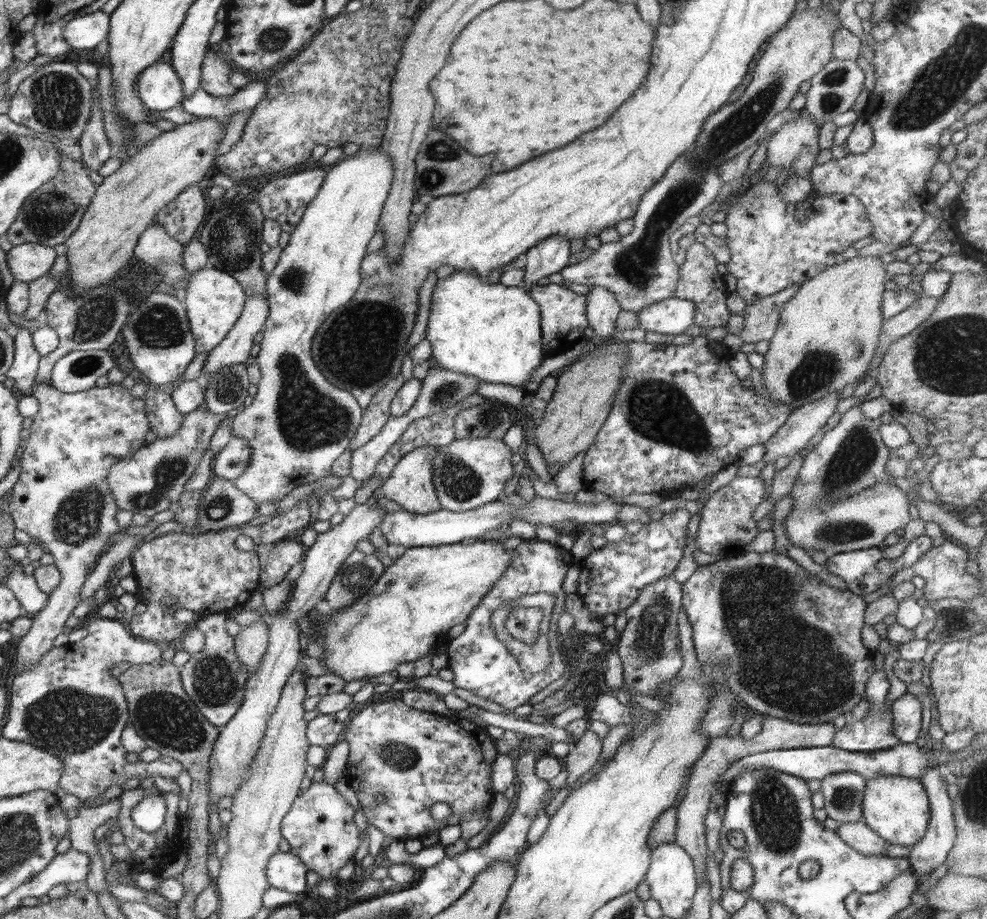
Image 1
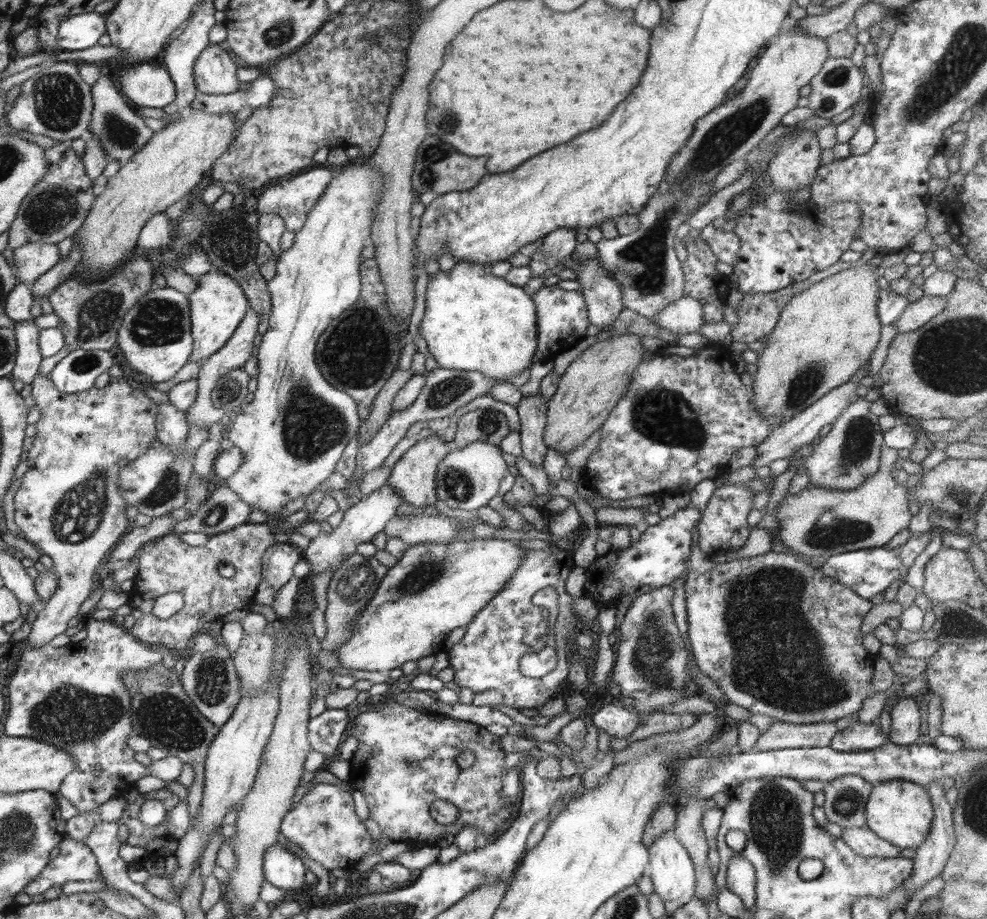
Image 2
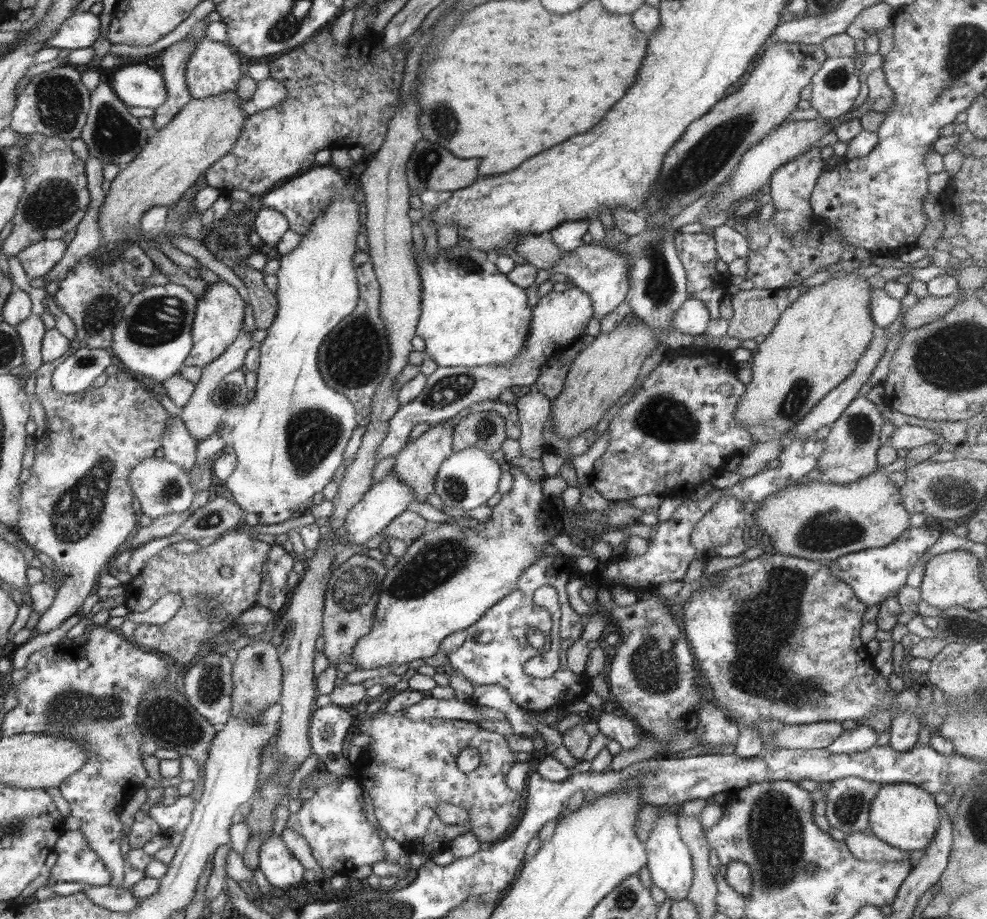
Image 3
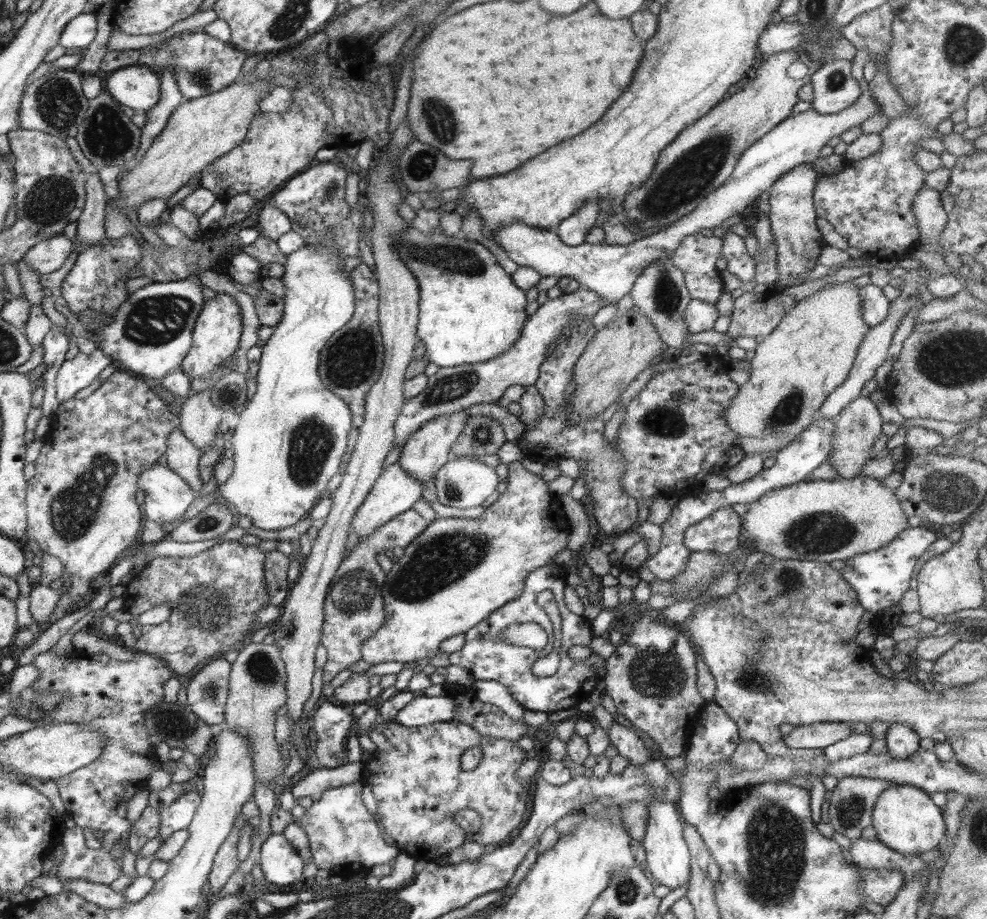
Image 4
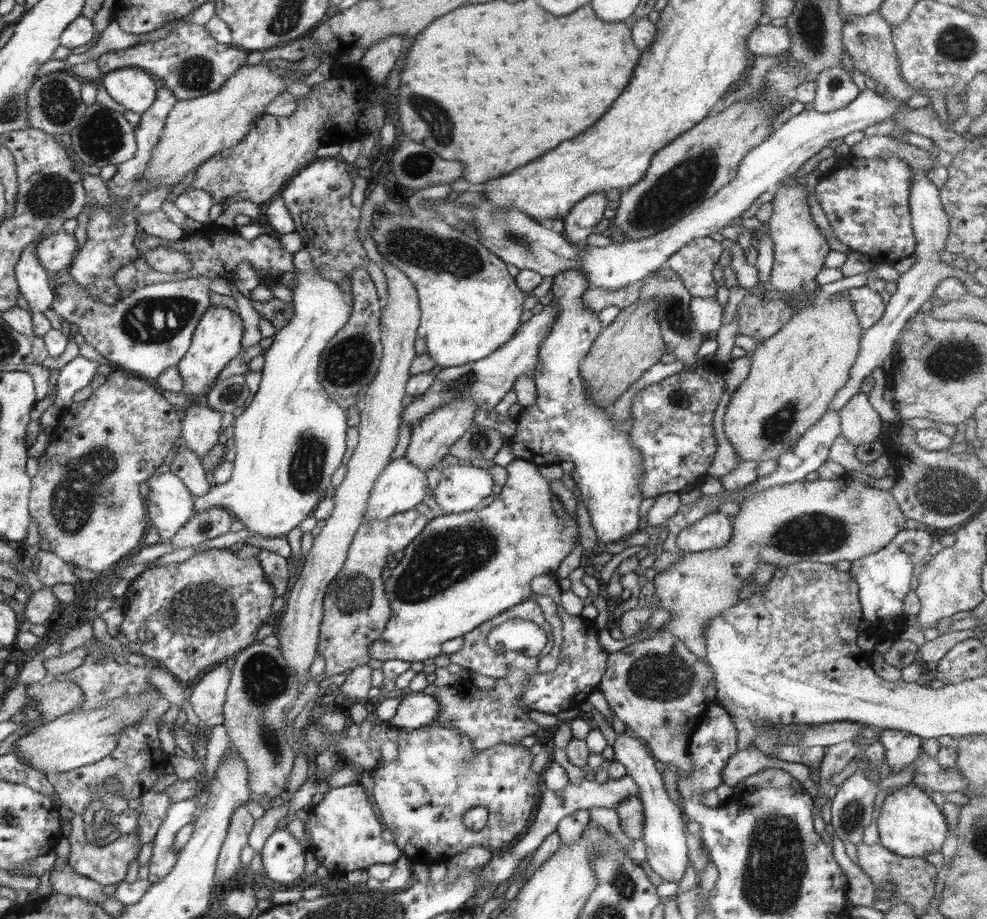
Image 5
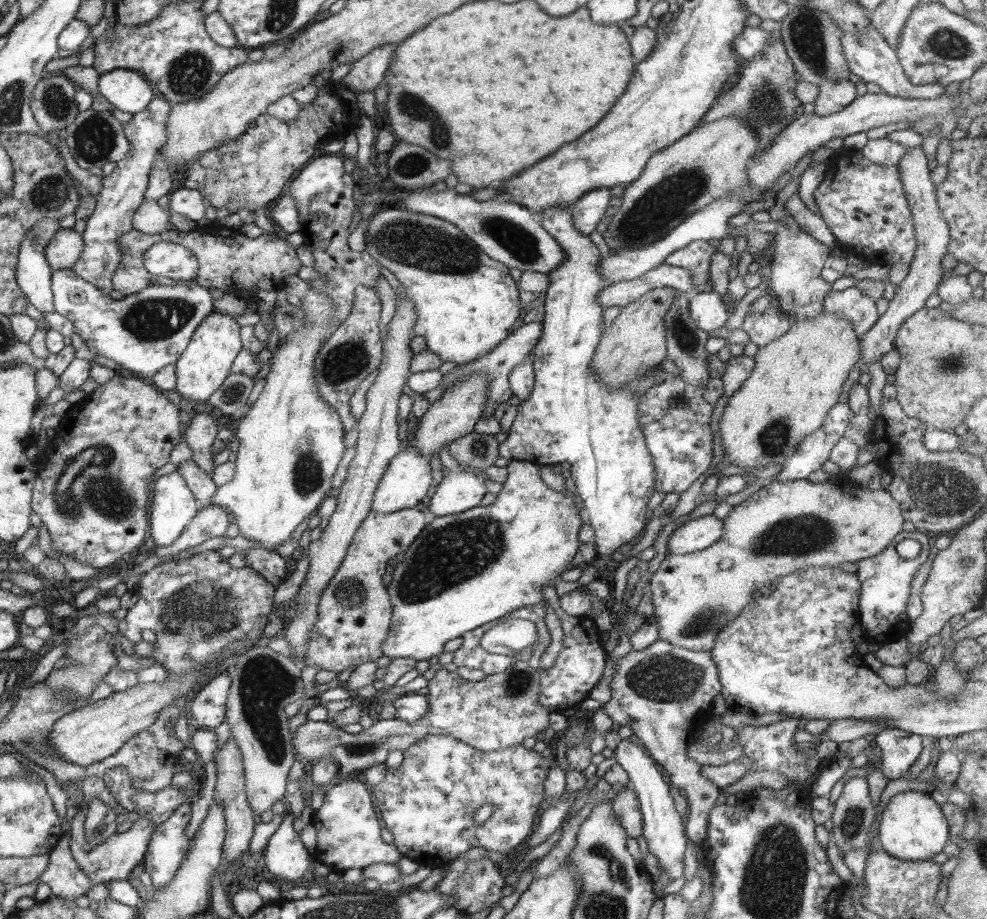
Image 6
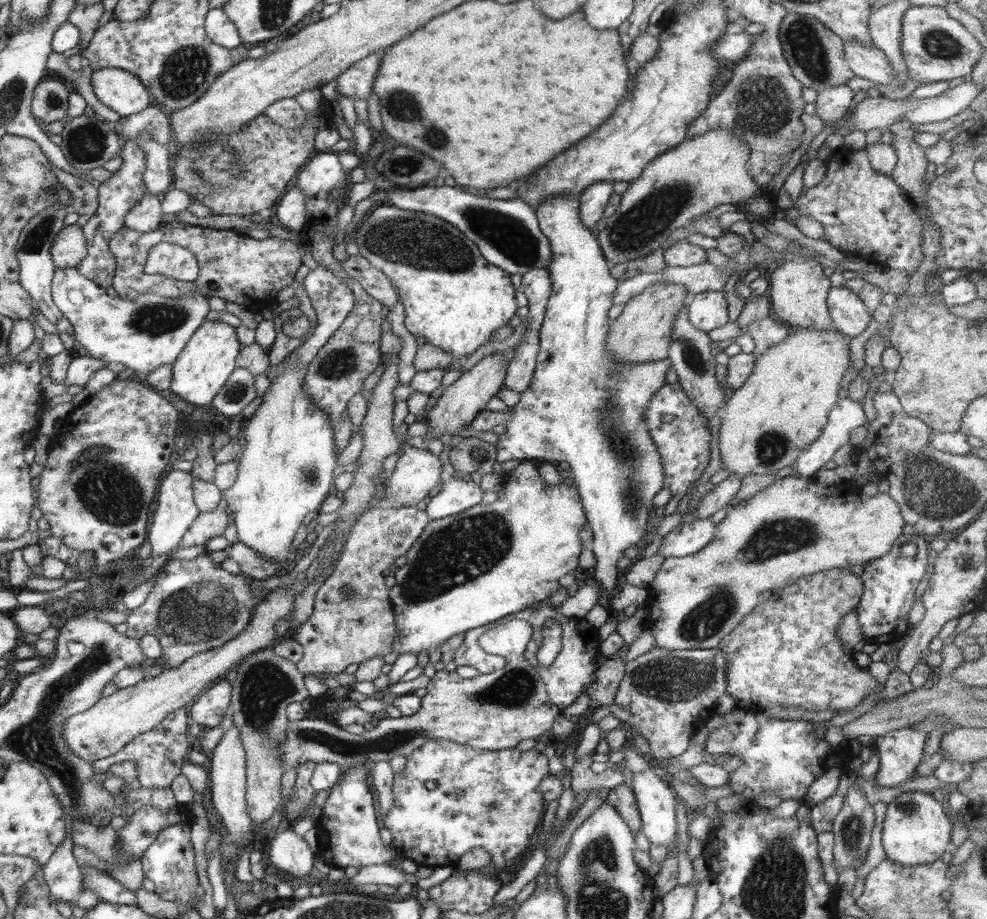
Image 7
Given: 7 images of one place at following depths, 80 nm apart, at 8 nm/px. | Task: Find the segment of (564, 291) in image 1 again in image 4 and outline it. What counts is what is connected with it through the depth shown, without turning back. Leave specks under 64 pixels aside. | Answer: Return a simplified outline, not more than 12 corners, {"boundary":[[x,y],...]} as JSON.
{"boundary":[[581,286],[526,319],[504,356],[439,367],[405,399],[393,448],[426,421],[533,385],[571,322],[605,302]]}

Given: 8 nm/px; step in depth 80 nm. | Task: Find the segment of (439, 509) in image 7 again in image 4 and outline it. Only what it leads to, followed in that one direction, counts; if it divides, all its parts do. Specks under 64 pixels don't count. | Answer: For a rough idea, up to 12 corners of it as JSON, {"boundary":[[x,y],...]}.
{"boundary":[[452,456],[435,474],[437,500],[480,506],[501,478],[477,456]]}

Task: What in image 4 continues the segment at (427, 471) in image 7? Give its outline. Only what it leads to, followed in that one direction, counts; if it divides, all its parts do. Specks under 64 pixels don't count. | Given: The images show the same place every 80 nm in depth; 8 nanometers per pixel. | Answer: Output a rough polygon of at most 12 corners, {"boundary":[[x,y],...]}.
{"boundary":[[398,462],[383,469],[352,519],[359,538],[412,509],[423,485]]}

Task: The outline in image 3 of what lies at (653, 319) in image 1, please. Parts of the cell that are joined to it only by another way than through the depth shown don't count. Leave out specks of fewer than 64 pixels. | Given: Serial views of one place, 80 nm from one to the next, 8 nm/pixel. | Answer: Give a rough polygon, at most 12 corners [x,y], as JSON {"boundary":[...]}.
{"boundary":[[689,298],[673,316],[673,330],[701,335],[708,307]]}

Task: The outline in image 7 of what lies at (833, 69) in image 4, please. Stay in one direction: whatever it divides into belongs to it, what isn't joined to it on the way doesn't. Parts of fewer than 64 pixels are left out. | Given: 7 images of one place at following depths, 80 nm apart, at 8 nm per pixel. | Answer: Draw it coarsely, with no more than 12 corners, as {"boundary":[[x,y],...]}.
{"boundary":[[847,85],[818,93],[816,115],[824,124],[847,114],[854,92]]}

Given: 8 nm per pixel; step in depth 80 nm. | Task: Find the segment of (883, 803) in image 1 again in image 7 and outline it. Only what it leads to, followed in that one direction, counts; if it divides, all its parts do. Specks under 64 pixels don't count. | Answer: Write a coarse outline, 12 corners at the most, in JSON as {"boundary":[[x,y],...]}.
{"boundary":[[924,791],[892,800],[886,857],[902,866],[942,859],[953,822]]}

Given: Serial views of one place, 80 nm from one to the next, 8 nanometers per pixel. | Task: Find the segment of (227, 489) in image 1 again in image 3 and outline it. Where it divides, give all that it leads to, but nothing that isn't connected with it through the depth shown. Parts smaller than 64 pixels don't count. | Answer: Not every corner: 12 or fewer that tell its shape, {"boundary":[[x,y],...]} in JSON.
{"boundary":[[213,494],[177,533],[218,538],[242,526],[233,497]]}

